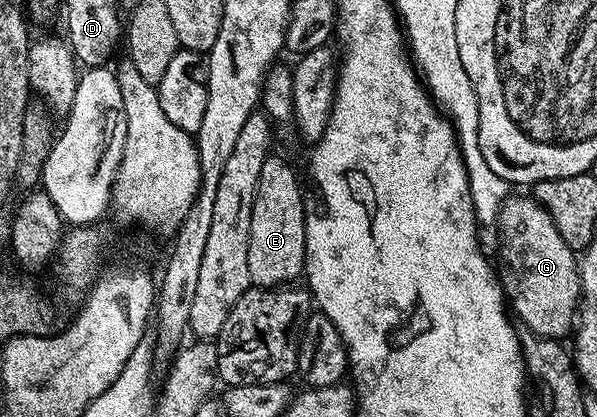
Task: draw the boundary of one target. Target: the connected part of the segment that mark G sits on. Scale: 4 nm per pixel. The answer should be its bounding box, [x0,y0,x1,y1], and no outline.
[498,196,580,340]

